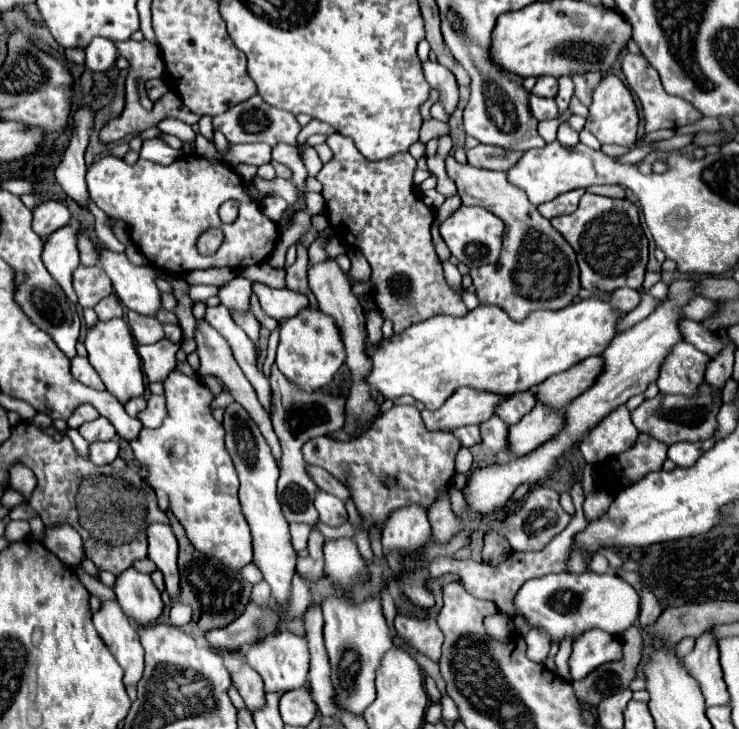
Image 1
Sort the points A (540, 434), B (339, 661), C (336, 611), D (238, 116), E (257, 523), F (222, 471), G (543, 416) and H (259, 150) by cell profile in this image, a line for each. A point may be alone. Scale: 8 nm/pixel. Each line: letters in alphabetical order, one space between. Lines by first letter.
A G
B C
D
E
F
H

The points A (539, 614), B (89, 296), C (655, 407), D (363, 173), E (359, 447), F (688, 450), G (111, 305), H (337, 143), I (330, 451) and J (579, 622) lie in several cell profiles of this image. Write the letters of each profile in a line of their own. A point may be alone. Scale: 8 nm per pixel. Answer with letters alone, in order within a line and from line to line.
A J
B
C
D H
E I
F
G

